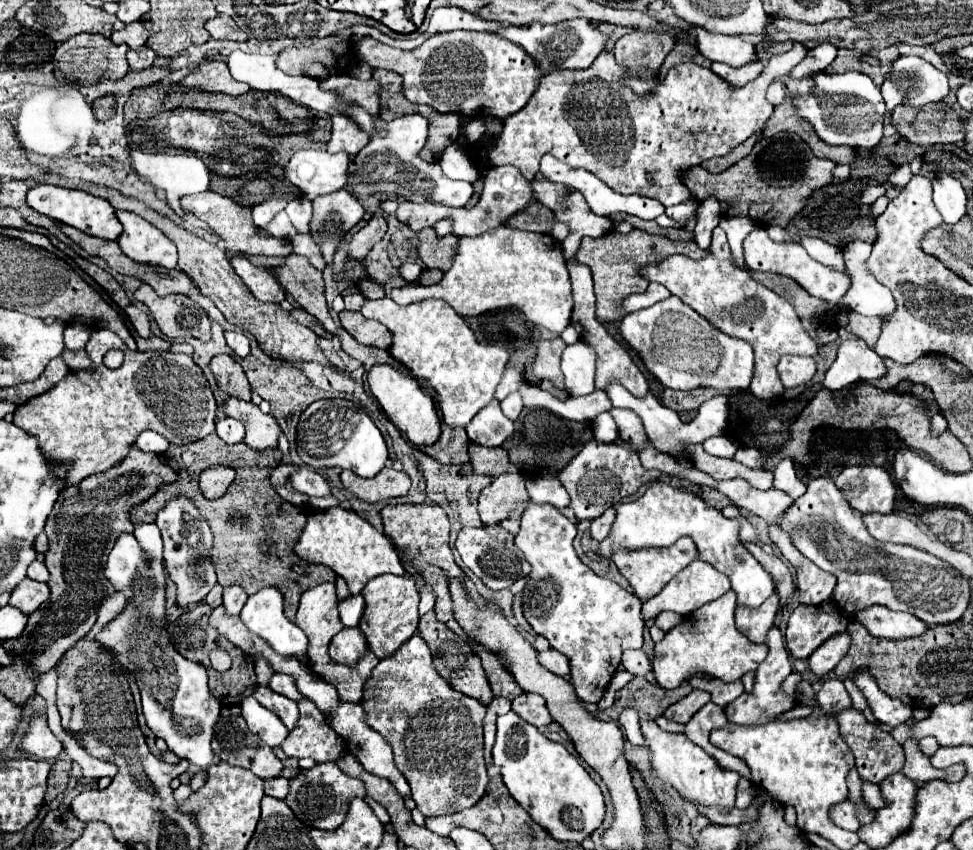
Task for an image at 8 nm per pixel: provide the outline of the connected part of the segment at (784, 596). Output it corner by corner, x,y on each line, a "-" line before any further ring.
744,543
744,547
754,555
754,559
774,577
776,583
776,591
780,595
780,605
786,607
786,603
790,601
792,593
794,593
794,585
792,585
792,573
788,569
788,565
778,559
776,555
768,555
760,545
756,543

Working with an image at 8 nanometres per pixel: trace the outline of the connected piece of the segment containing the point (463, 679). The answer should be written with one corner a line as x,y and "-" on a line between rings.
428,611
422,619
420,619
420,625
418,625
418,633
420,637
428,643
430,651
432,651
432,659
434,659
434,667
436,671
450,683
452,689
480,701
482,705
488,705
492,701
492,689
488,685
488,679
484,675
484,669
480,665
480,659
472,653
470,645
464,643
456,633
452,633
444,623
440,623
434,615
434,611

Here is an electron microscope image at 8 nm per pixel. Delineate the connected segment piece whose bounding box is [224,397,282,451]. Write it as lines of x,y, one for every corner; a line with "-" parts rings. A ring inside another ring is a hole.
230,397
224,405
224,411
228,417
238,419
246,427
246,445
256,451
276,449
278,437
282,433
280,425
276,423
274,415
262,413
258,405
252,401
240,401

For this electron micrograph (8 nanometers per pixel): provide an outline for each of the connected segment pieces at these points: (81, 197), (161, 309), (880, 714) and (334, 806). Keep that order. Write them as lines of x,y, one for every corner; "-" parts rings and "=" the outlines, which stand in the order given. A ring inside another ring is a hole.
38,183
32,189
28,189
28,199
26,201
34,211
38,211
42,215
48,215
50,219
56,219
56,221
66,223
70,227
76,227
76,229
80,229
88,235
110,239
110,241
114,241
120,235
120,221
116,219
114,207
108,203
108,199
96,197
88,191
=
142,283
134,297
150,309
152,317
156,319
160,331
166,337
196,337
200,341
210,339
210,321
206,313
200,309
200,305
194,303
190,297
160,297
148,283
=
858,671
853,675
852,680
859,689
862,689
868,707
872,709
872,713
876,715
876,719
880,723
884,723
888,727
896,727
896,725
900,725
900,723
910,719
912,709
906,707
900,699
894,699
894,697
886,695
878,687
876,679
868,672
=
320,763
312,769
306,769
306,771
300,769
298,775
290,781
288,807
308,827
332,831
332,829
340,827
340,823
348,811
348,805
354,797
366,797
363,781
342,773
334,763

